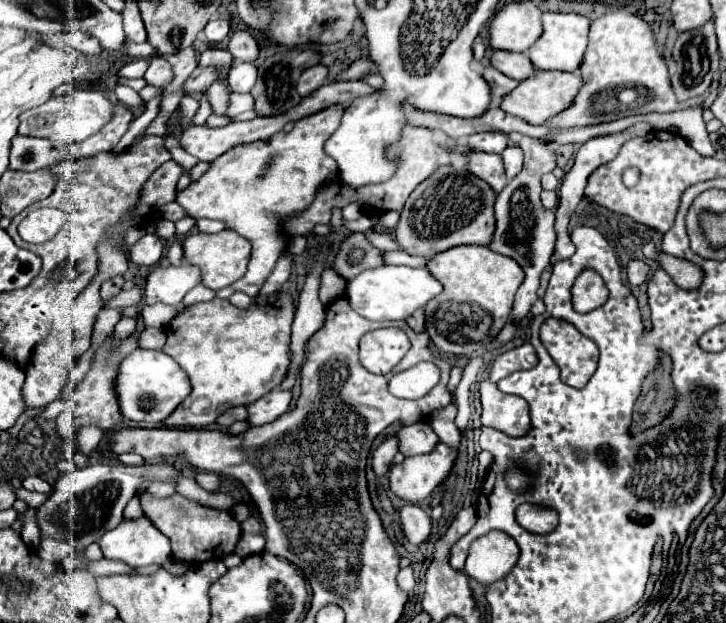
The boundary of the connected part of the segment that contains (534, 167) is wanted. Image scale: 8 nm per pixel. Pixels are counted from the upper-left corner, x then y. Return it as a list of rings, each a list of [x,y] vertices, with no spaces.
[[[516,133],[516,135],[510,135],[510,141],[524,151],[524,169],[496,197],[496,205],[494,205],[496,233],[494,233],[494,241],[490,243],[490,249],[500,255],[512,257],[526,273],[526,279],[516,293],[516,301],[512,309],[512,319],[524,319],[538,297],[536,289],[538,289],[540,273],[548,265],[550,255],[554,251],[554,241],[556,241],[554,211],[546,211],[540,203],[540,191],[542,191],[540,177],[556,167],[556,153],[548,147],[550,141],[542,137],[534,139],[534,137]]]

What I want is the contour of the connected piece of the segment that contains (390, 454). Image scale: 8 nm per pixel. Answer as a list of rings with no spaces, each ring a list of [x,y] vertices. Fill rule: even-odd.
[[[392,435],[390,439],[386,439],[376,451],[374,451],[374,455],[372,455],[372,469],[374,469],[374,473],[378,475],[378,477],[382,477],[388,469],[390,469],[390,465],[392,465],[392,459],[394,459],[394,455],[398,453],[398,437],[396,435]]]

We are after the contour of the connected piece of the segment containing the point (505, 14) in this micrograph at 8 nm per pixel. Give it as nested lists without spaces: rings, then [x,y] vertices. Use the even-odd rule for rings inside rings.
[[[532,1],[506,3],[496,11],[488,25],[490,45],[514,53],[528,51],[528,47],[542,35],[540,15],[542,11]]]

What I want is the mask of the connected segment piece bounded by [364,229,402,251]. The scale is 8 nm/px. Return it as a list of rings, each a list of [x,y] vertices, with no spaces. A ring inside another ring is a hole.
[[[369,229],[364,232],[369,242],[378,249],[390,251],[390,250],[402,250],[398,243],[387,233],[377,232],[374,229]]]

